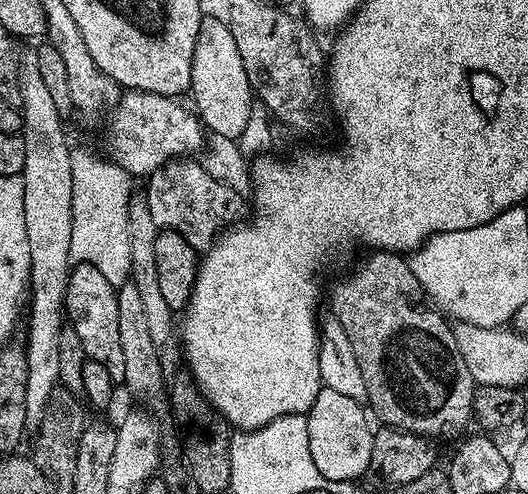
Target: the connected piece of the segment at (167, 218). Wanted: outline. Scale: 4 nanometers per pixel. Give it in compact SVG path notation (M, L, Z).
M200 159L171 160L162 168L156 168L148 177L147 184L149 190L145 190L143 195L158 229L183 234L193 248L205 250L226 227L230 193L204 169Z

